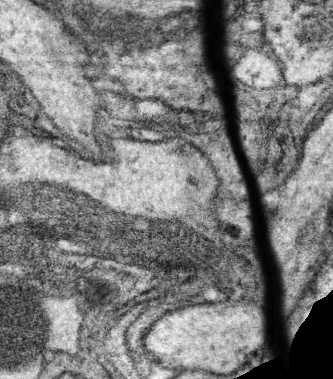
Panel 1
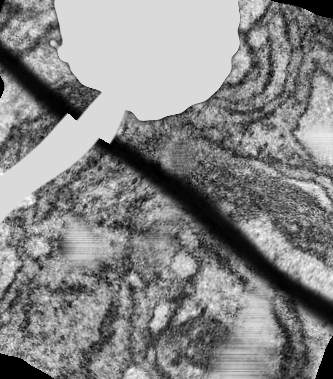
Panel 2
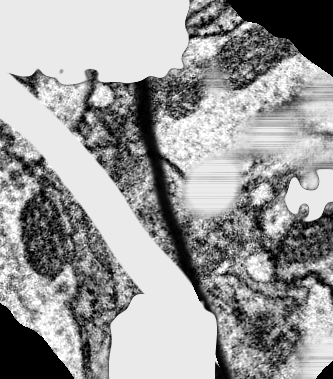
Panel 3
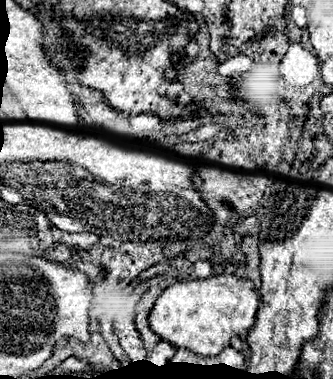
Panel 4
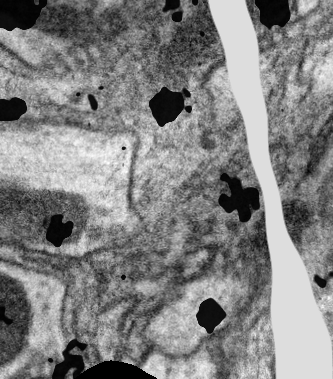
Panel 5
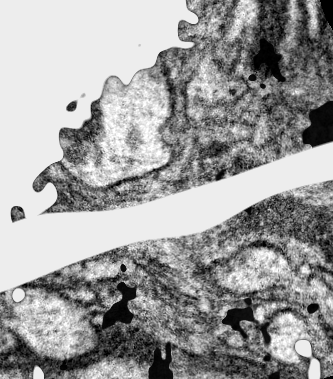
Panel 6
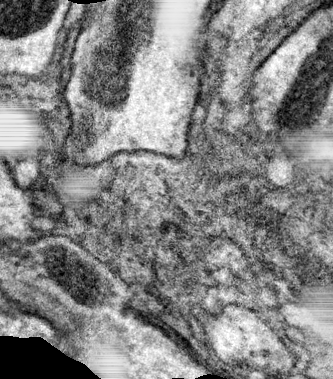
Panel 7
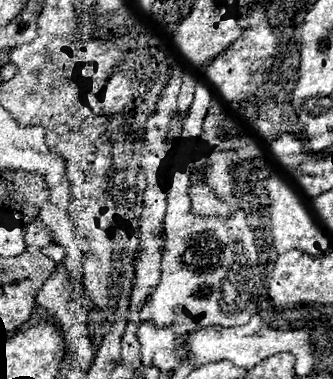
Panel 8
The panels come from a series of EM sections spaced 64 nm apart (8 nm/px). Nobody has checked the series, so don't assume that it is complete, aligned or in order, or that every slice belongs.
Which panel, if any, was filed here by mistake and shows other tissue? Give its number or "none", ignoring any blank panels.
8

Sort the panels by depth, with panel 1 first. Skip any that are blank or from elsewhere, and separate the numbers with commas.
1, 4, 2, 3, 7, 5, 6

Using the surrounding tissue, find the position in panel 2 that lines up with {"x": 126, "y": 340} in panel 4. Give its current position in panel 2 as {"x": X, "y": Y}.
{"x": 288, "y": 60}

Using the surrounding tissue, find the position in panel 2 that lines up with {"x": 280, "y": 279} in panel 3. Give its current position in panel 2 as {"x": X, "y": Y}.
{"x": 164, "y": 351}

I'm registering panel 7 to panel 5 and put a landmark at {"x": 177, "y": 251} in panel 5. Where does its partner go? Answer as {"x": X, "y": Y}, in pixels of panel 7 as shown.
{"x": 61, "y": 188}

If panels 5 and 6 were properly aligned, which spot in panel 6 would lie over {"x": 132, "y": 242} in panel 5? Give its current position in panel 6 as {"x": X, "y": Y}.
{"x": 78, "y": 197}

